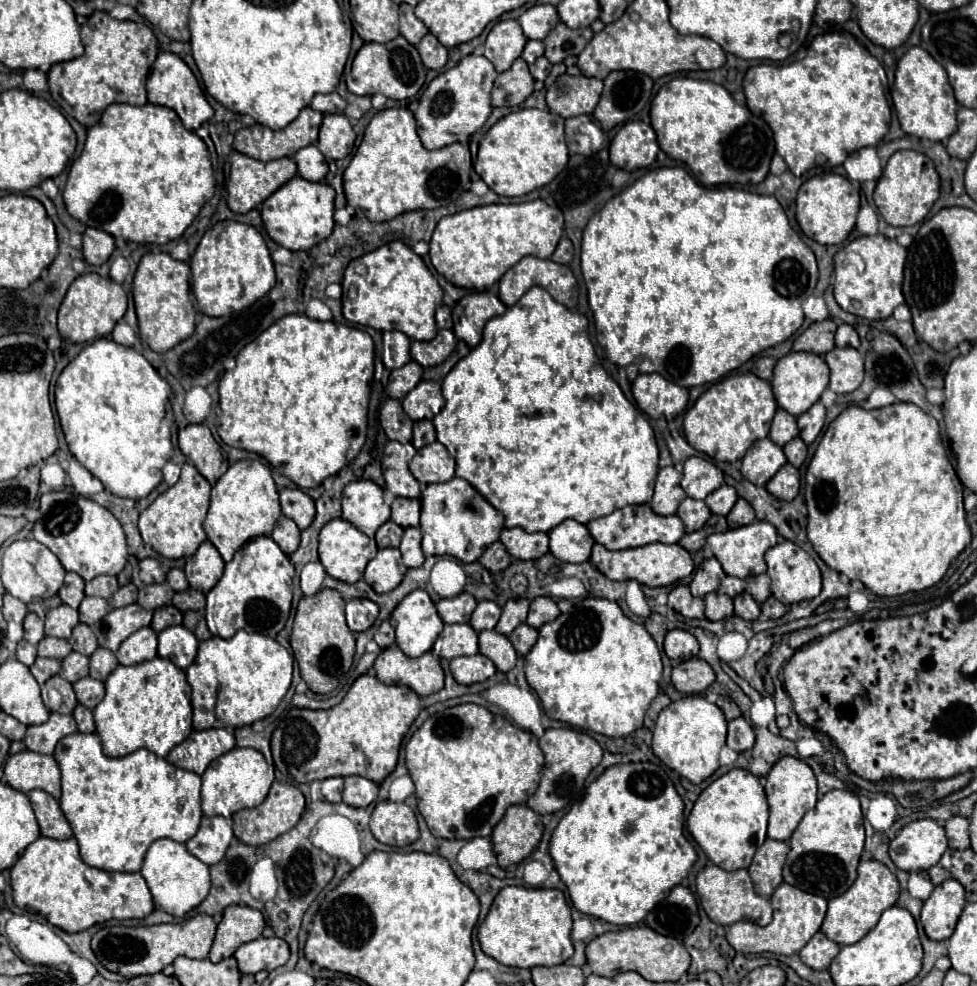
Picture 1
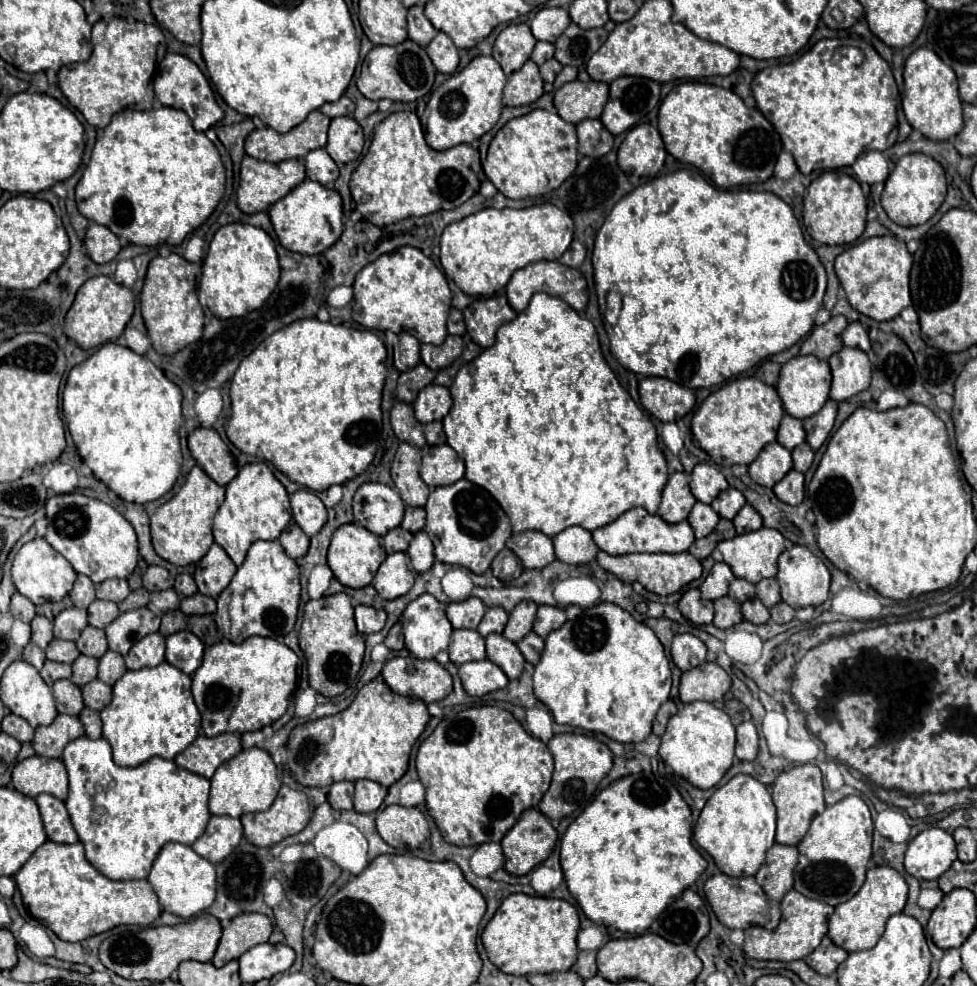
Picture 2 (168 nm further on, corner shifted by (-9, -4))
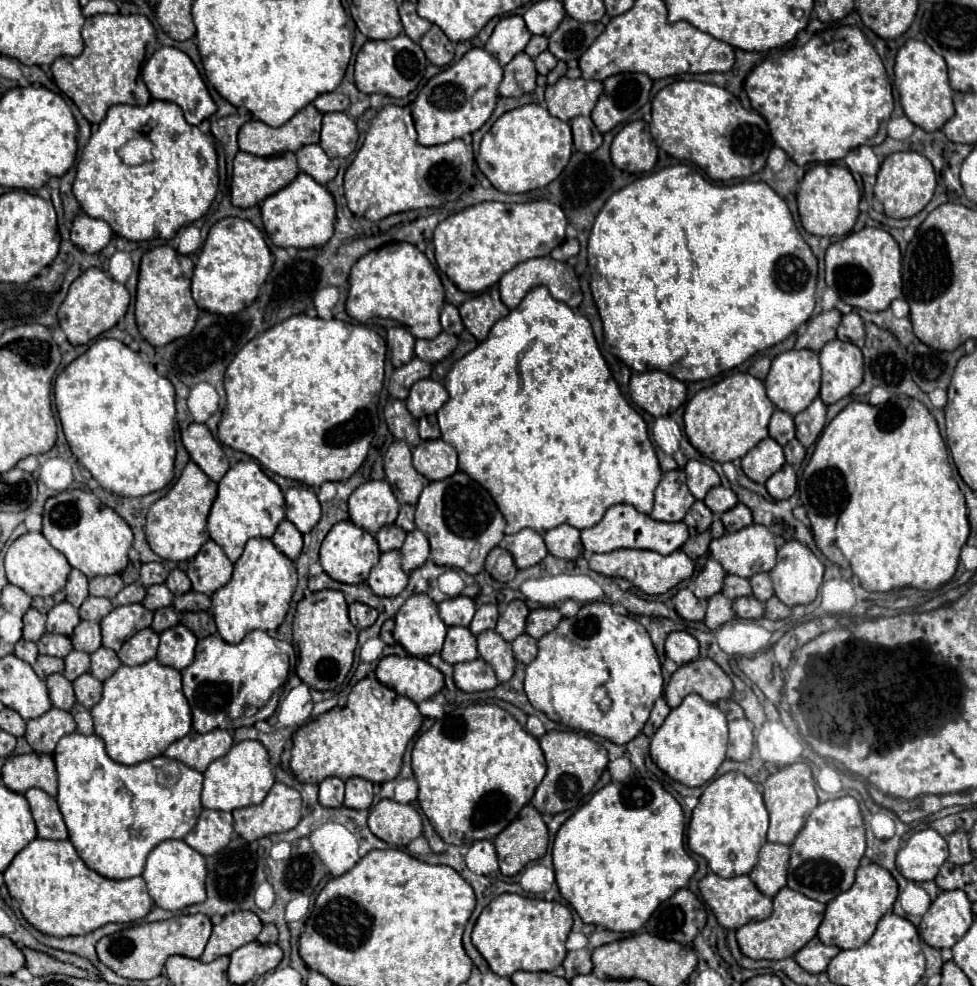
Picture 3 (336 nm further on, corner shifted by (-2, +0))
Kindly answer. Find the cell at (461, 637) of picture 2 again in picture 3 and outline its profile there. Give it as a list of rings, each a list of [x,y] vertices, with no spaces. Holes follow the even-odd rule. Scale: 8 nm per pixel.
[[[448,628],[446,642],[442,648],[442,658],[448,664],[458,664],[458,662],[470,662],[478,658],[476,650],[476,638],[468,628]]]

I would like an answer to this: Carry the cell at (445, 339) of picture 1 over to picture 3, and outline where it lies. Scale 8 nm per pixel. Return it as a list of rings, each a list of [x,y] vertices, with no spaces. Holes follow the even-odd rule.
[[[446,332],[438,334],[432,340],[416,340],[416,356],[430,364],[436,364],[456,348],[456,342],[458,342],[456,336]]]

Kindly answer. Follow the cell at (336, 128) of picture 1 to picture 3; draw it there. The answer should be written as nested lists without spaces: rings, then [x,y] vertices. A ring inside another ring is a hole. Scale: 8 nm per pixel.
[[[330,112],[322,118],[320,146],[330,158],[346,158],[356,150],[358,130],[346,112]]]

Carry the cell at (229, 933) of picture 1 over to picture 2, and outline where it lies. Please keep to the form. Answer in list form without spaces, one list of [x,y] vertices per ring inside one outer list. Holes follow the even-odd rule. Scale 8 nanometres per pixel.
[[[243,912],[231,920],[231,924],[223,930],[219,940],[219,948],[213,958],[213,966],[225,966],[231,960],[239,960],[249,948],[263,944],[271,936],[271,920],[265,914]]]

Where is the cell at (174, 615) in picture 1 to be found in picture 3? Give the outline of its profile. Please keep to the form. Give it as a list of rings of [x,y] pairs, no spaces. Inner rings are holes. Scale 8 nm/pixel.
[[[168,606],[168,608],[160,608],[154,612],[154,620],[152,620],[150,628],[160,634],[160,632],[176,626],[178,622],[180,622],[180,612],[176,612],[172,606]]]

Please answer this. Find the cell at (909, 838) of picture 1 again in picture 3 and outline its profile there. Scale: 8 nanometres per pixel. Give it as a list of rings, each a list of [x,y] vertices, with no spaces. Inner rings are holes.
[[[932,828],[910,836],[906,846],[896,856],[896,868],[906,880],[926,882],[934,880],[940,866],[948,858],[946,840]]]

